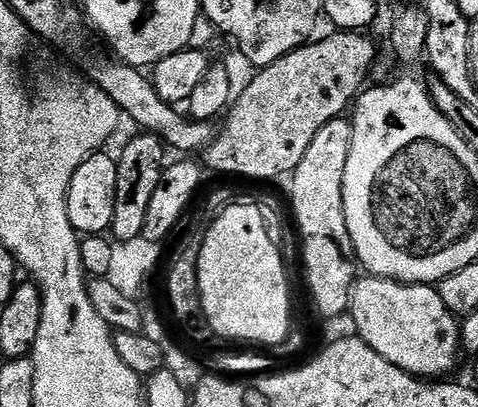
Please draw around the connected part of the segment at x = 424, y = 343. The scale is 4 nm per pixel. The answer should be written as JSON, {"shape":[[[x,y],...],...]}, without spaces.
{"shape":[[[363,276],[351,295],[349,318],[355,321],[358,337],[373,352],[381,352],[389,364],[424,380],[439,380],[461,359],[460,319],[441,300],[431,284],[392,282],[389,278]]]}

